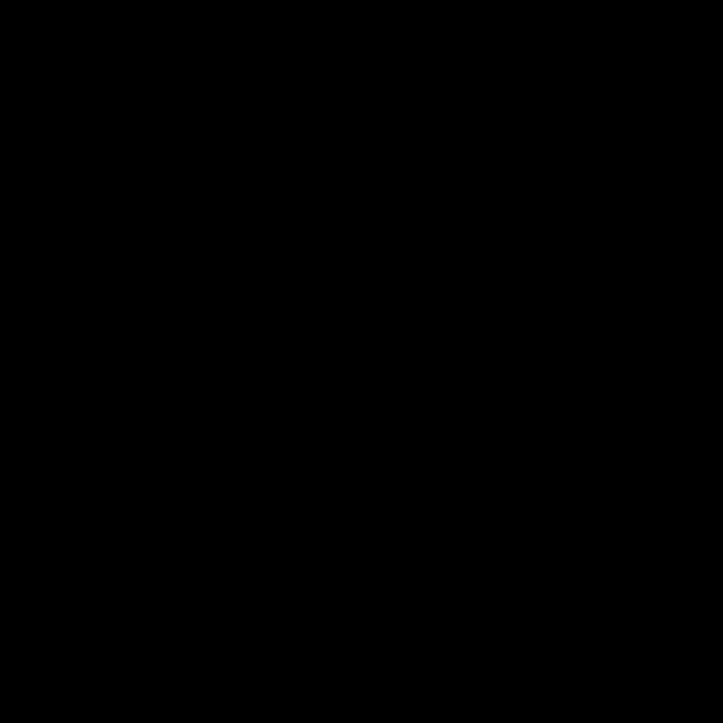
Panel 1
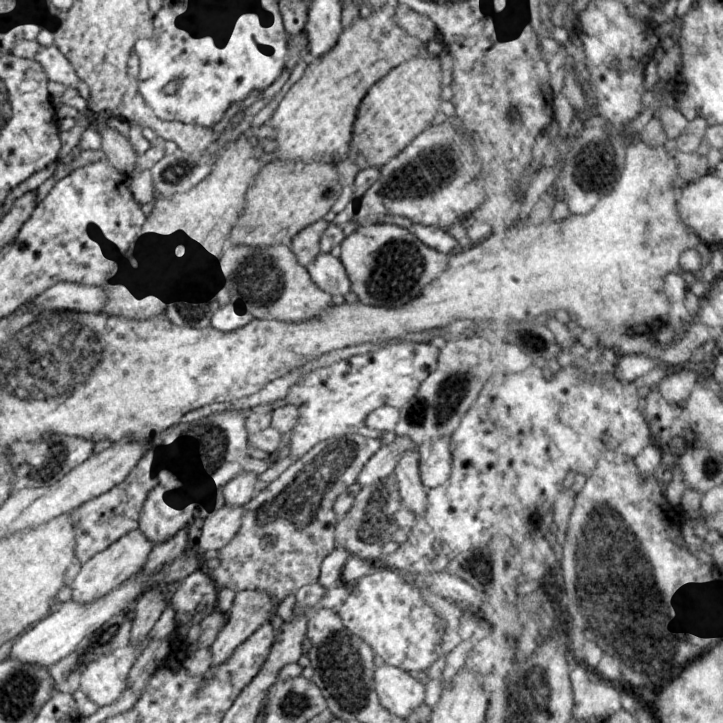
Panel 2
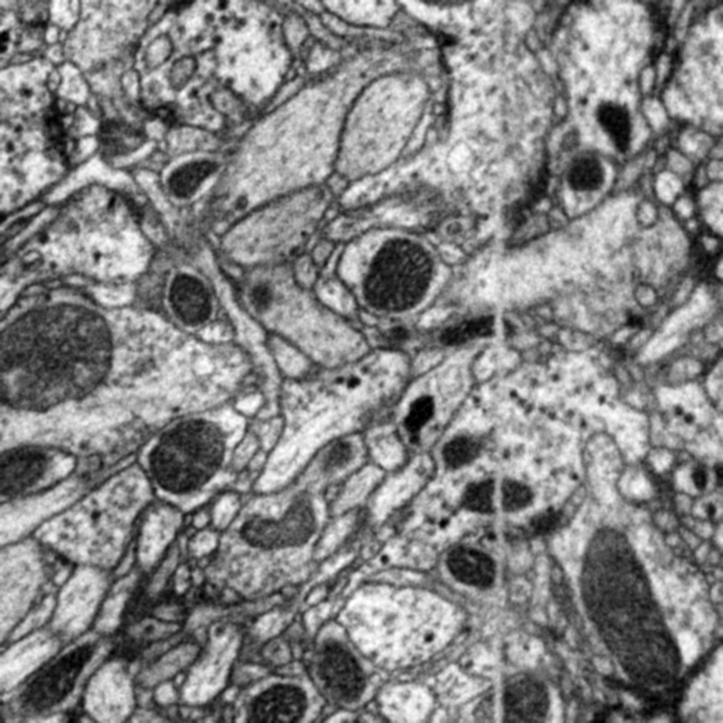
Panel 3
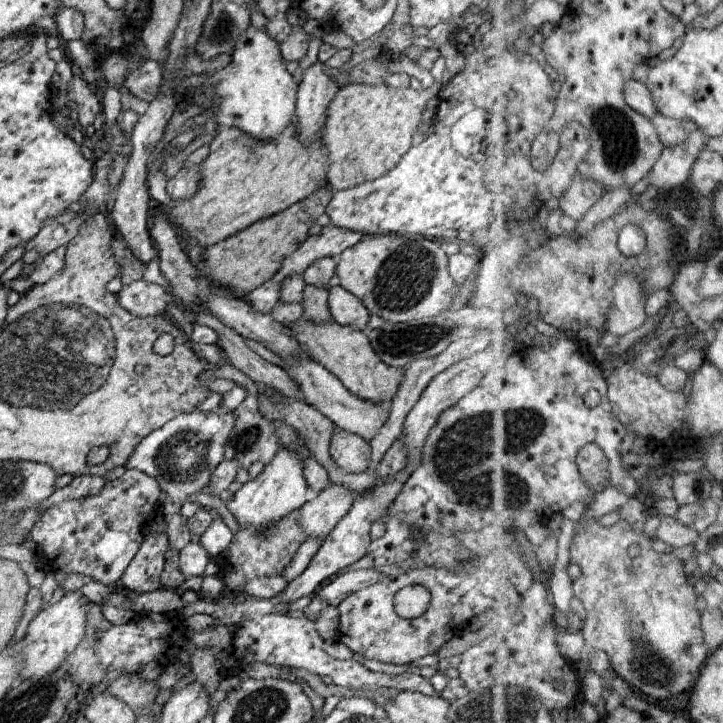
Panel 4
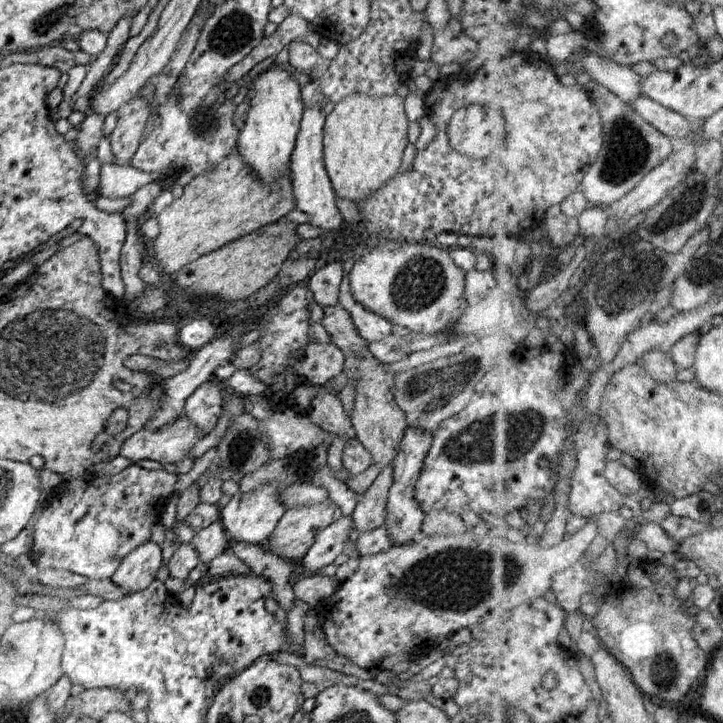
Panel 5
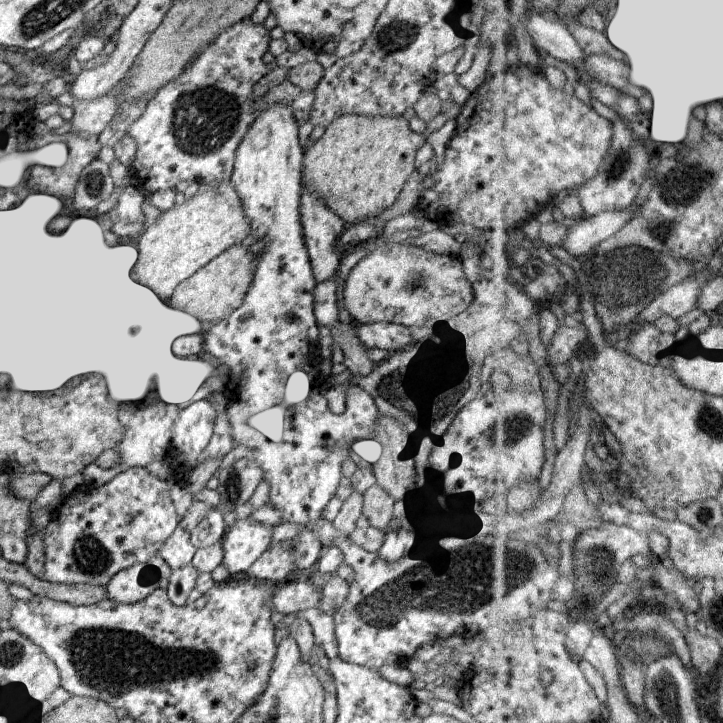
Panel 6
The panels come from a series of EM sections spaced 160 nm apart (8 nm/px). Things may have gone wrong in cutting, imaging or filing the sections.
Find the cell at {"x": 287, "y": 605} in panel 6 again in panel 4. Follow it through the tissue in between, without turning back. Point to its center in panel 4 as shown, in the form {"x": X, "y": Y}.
{"x": 354, "y": 581}

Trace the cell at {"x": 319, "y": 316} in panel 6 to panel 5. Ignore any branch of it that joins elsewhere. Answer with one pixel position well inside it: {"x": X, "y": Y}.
{"x": 325, "y": 286}

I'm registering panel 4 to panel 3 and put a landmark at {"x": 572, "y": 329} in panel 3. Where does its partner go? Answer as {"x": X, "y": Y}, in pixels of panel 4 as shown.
{"x": 572, "y": 329}

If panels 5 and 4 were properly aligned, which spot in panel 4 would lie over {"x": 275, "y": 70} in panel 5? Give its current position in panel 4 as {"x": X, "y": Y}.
{"x": 272, "y": 76}

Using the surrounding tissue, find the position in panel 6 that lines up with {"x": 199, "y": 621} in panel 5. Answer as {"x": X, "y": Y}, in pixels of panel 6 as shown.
{"x": 207, "y": 628}

